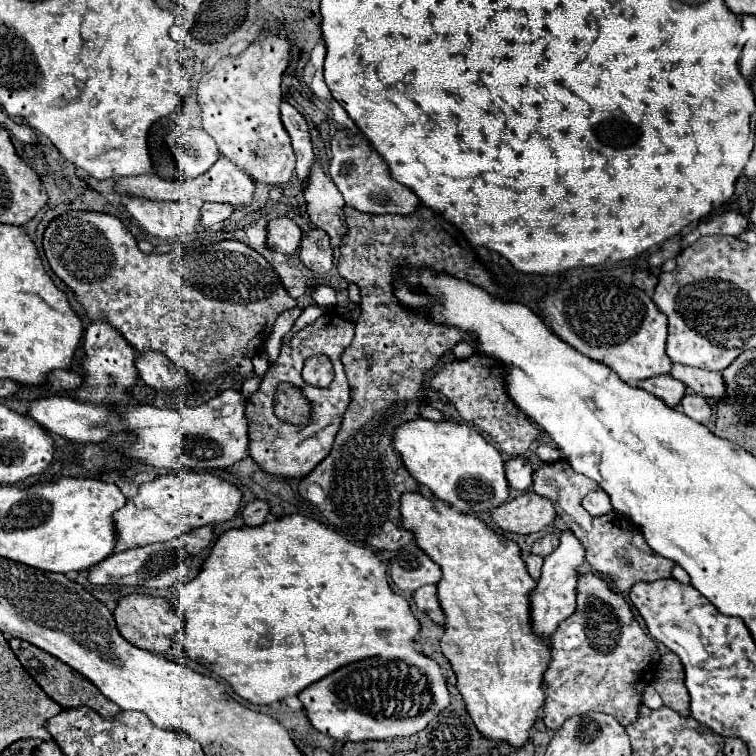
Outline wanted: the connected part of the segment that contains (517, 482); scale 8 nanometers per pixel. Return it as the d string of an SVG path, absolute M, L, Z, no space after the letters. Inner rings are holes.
M523 456L509 458L505 464L505 472L507 472L507 480L509 480L511 488L527 490L531 486L533 468L531 468L531 462L527 458L523 458Z

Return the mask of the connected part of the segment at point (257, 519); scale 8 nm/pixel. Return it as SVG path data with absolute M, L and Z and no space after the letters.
M263 500L249 502L243 508L243 512L241 512L241 516L243 516L247 526L261 526L261 524L265 524L265 516L267 514L269 514L269 504L265 504Z

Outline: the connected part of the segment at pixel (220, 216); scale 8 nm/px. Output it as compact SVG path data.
M205 202L201 206L201 226L213 226L217 222L223 222L231 216L233 206L229 204L219 204L219 202Z

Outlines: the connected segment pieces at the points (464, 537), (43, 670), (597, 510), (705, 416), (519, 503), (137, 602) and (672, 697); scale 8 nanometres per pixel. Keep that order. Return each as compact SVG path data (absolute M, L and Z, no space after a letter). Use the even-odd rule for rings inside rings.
M421 494L401 496L401 516L403 524L415 532L417 546L443 568L441 582L437 584L439 602L447 618L445 634L441 636L441 650L457 676L457 688L467 704L473 724L485 738L503 740L509 746L521 748L529 740L529 730L535 726L539 708L545 704L543 674L551 662L549 642L533 634L531 628L529 596L533 588L537 588L537 580L529 576L519 546L487 528L475 516L455 512L445 502L429 500ZM479 658L485 658L481 678Z
M11 638L9 644L11 644L11 650L15 652L15 656L19 658L19 662L23 664L23 668L27 668L27 672L37 680L37 684L45 690L45 694L47 694L49 698L53 698L59 706L63 706L63 708L89 706L89 708L93 708L95 712L99 712L101 718L115 718L115 716L121 712L121 708L119 708L115 702L107 700L107 698L95 688L95 684L91 684L91 680L87 680L87 678L81 676L79 672L71 670L71 668L69 668L67 664L63 664L59 658L55 658L55 656L51 656L49 652L43 652L41 648L35 648L33 644L29 644L29 642L25 642L25 640L19 640L19 638Z
M601 488L589 492L589 494L583 498L583 508L585 508L591 516L603 516L603 514L607 514L607 512L613 510L611 504L609 504L609 500L607 500L607 494L605 494Z
M687 394L681 402L681 408L687 416L691 416L693 420L701 422L701 424L709 424L711 422L711 416L713 416L713 408L711 404L703 398L703 396L697 396L697 394Z
M525 492L491 512L493 522L513 534L541 532L555 520L555 508L551 500L541 498L535 492Z
M143 594L125 596L119 600L113 616L117 622L117 630L129 644L153 654L165 654L173 646L175 634L183 628L183 622L173 610L173 606L169 604L169 600L155 596L143 596Z
M667 652L661 656L657 674L651 682L651 686L659 692L663 698L663 704L679 712L681 716L689 714L689 692L685 688L685 672L683 664L677 654Z

